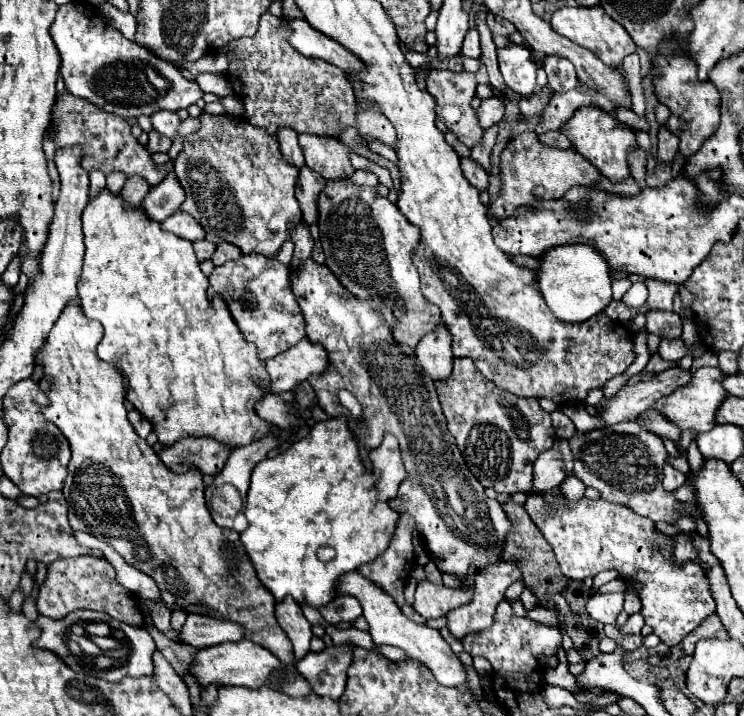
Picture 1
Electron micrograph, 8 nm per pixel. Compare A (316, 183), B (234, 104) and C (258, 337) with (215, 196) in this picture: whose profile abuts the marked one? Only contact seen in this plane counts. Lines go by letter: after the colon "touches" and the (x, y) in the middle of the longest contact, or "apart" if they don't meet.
A: touches (296, 197)
B: touches (233, 115)
C: touches (257, 252)

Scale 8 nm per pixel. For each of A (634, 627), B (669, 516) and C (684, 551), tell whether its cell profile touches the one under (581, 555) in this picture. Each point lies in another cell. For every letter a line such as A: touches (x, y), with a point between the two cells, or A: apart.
A: touches (643, 617)
B: touches (630, 509)
C: touches (683, 562)

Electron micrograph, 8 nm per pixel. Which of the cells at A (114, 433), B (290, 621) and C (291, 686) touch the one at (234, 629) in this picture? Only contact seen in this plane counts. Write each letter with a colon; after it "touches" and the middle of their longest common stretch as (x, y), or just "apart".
A: touches (223, 619)
B: apart
C: touches (222, 643)

